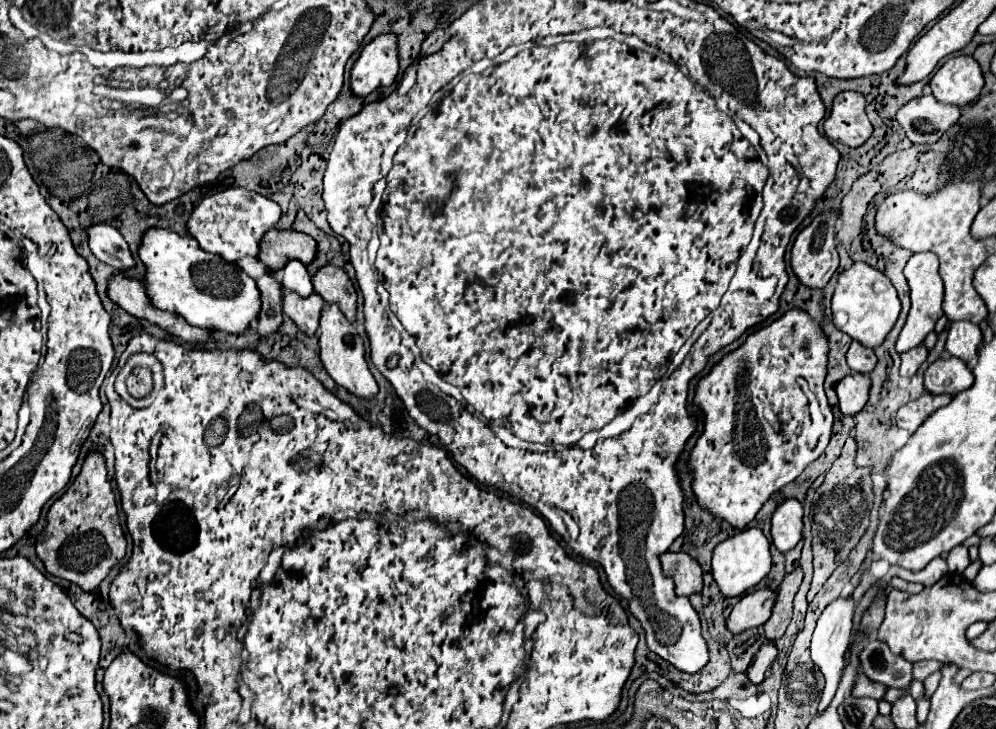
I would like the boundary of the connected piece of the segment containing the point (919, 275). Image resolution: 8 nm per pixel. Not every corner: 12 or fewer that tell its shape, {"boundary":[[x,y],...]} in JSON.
{"boundary":[[931,252],[905,266],[911,310],[895,344],[921,344],[943,316],[943,280]]}

